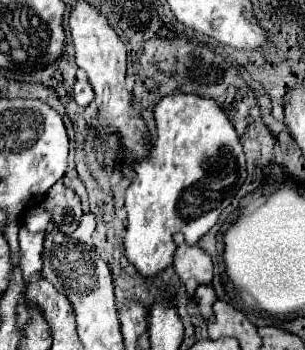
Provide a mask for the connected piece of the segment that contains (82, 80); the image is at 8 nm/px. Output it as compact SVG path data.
M78 70L76 78L73 88L74 101L77 101L77 105L81 105L81 107L87 107L93 101L95 93L93 93L92 86L83 70Z

